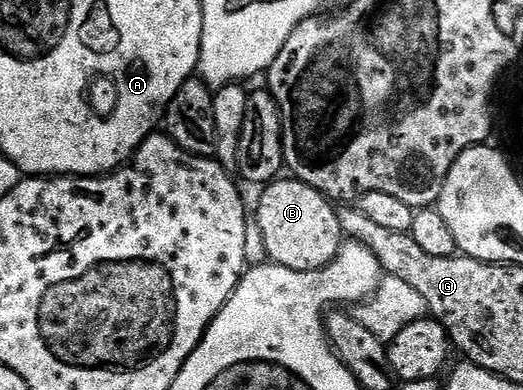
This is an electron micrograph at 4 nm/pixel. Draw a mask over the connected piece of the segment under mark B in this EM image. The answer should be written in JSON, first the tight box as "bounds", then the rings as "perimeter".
{"bounds":[255,179,343,273],"perimeter":[[[274,179],[260,190],[261,198],[257,201],[255,219],[259,223],[259,231],[263,231],[263,247],[267,247],[267,258],[272,264],[291,267],[291,271],[306,273],[326,269],[337,257],[343,244],[343,234],[339,215],[334,202],[324,197],[315,187],[296,179],[281,181]]]}

